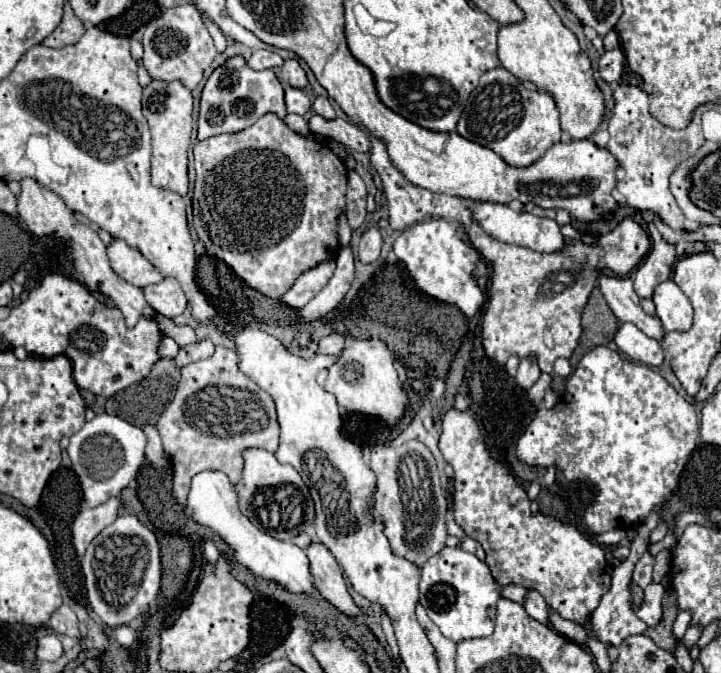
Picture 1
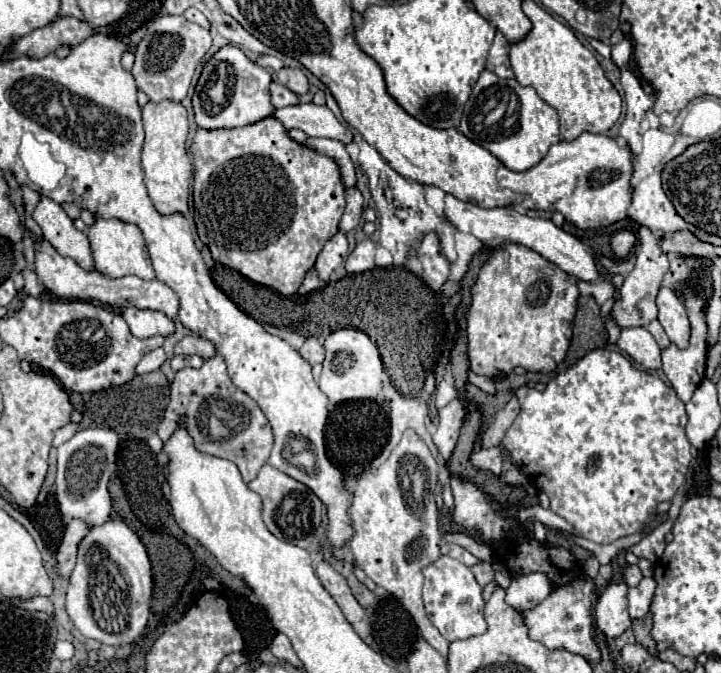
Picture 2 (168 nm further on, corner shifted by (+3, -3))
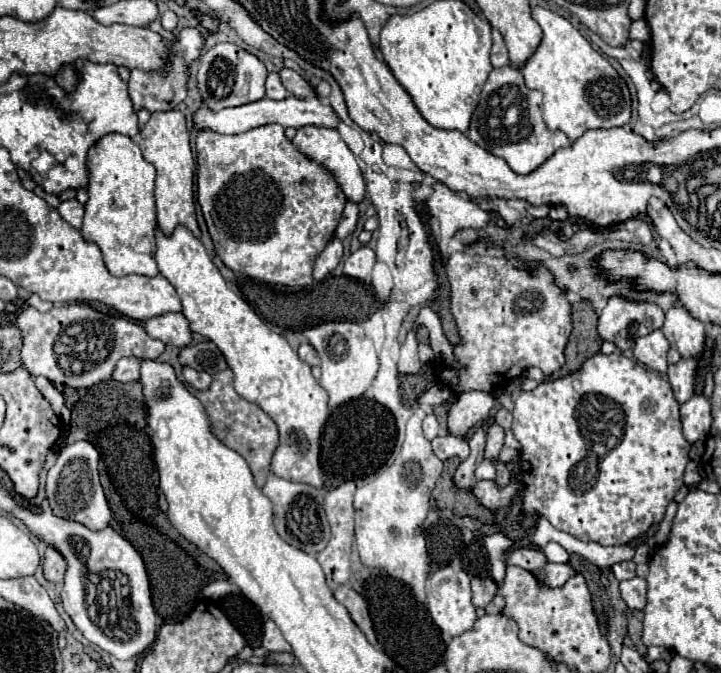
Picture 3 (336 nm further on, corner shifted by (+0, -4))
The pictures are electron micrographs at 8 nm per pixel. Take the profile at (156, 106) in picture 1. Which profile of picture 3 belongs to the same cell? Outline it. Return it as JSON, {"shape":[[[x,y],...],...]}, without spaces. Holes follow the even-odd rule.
{"shape":[[[179,110],[153,112],[145,128],[139,132],[139,148],[143,150],[145,160],[157,168],[155,200],[157,200],[157,222],[161,232],[171,236],[177,226],[185,226],[195,236],[201,236],[199,224],[195,218],[195,200],[193,200],[195,160],[189,146],[185,116]]]}

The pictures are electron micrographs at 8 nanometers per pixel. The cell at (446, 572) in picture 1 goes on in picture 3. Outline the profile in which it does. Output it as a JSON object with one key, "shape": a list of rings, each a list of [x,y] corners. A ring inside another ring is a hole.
{"shape":[[[441,566],[429,576],[429,580],[427,580],[427,606],[429,606],[433,622],[441,630],[449,632],[451,636],[461,636],[463,632],[471,630],[475,620],[477,620],[475,606],[471,602],[469,576],[463,570],[453,570],[451,566]]]}

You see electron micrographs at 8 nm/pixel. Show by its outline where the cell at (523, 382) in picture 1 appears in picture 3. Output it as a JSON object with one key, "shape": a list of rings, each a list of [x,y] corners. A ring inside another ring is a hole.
{"shape":[[[595,354],[587,362],[583,362],[581,370],[569,374],[565,378],[543,382],[531,392],[521,392],[515,398],[513,408],[513,434],[521,442],[521,480],[523,480],[523,510],[529,516],[543,516],[547,518],[557,530],[563,530],[583,542],[597,542],[603,546],[617,546],[627,544],[633,538],[645,534],[653,522],[661,522],[665,516],[667,504],[673,500],[677,490],[683,486],[683,472],[689,460],[689,442],[681,434],[681,420],[679,420],[679,402],[673,396],[673,390],[667,380],[663,380],[657,372],[637,364],[635,360],[623,354]]]}

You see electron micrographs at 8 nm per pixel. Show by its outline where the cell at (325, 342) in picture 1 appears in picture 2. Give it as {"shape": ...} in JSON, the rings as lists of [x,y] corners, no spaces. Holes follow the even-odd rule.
{"shape":[[[310,337],[310,339],[306,339],[306,343],[302,345],[300,355],[302,355],[306,361],[310,361],[312,365],[314,365],[314,363],[322,363],[322,361],[324,361],[324,345],[322,345],[316,337]]]}

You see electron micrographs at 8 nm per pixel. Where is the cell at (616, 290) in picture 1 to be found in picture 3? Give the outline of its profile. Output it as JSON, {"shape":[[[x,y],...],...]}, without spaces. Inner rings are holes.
{"shape":[[[441,182],[433,184],[433,194],[425,200],[425,206],[439,218],[441,238],[451,238],[459,228],[483,228],[489,224],[489,214],[479,204],[455,196]]]}

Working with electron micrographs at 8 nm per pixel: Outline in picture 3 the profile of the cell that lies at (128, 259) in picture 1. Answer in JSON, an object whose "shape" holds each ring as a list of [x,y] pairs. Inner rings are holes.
{"shape":[[[107,134],[99,138],[99,142],[91,146],[87,158],[89,200],[85,204],[85,218],[81,226],[85,240],[95,242],[101,248],[105,266],[113,276],[157,276],[159,270],[153,254],[137,250],[137,246],[155,246],[155,166],[143,158],[141,148],[133,142],[133,138],[123,134]]]}

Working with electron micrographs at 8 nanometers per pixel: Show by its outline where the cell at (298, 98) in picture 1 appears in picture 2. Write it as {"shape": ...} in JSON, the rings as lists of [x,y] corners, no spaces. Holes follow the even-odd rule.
{"shape":[[[272,83],[272,85],[270,85],[270,93],[272,93],[272,105],[274,105],[276,109],[298,103],[298,95],[292,93],[288,87],[284,87],[284,85],[280,85],[280,83]]]}

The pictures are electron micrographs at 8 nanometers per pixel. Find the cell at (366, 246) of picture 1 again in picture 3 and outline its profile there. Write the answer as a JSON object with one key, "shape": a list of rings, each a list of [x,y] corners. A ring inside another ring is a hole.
{"shape":[[[361,246],[357,252],[353,252],[343,262],[343,272],[351,278],[371,282],[371,270],[375,266],[375,252],[369,246]]]}

